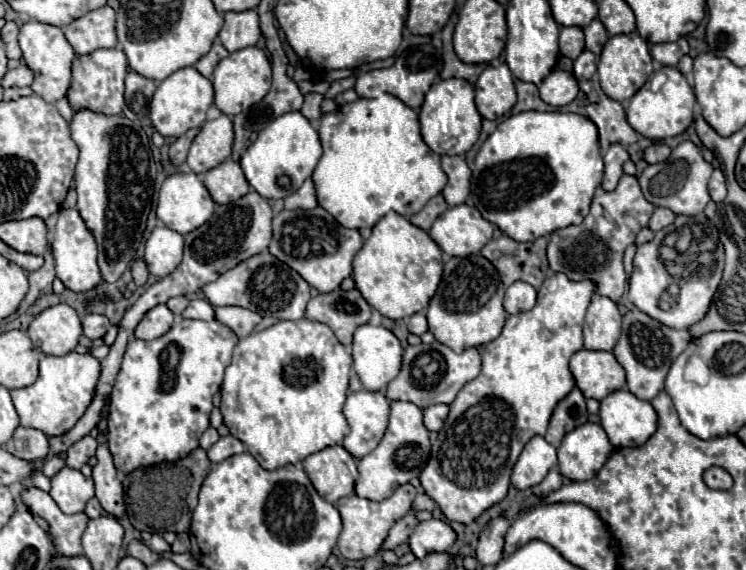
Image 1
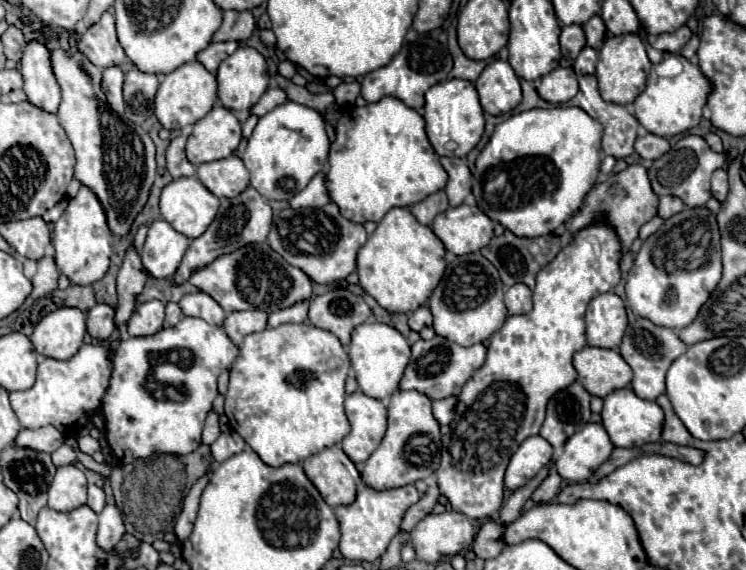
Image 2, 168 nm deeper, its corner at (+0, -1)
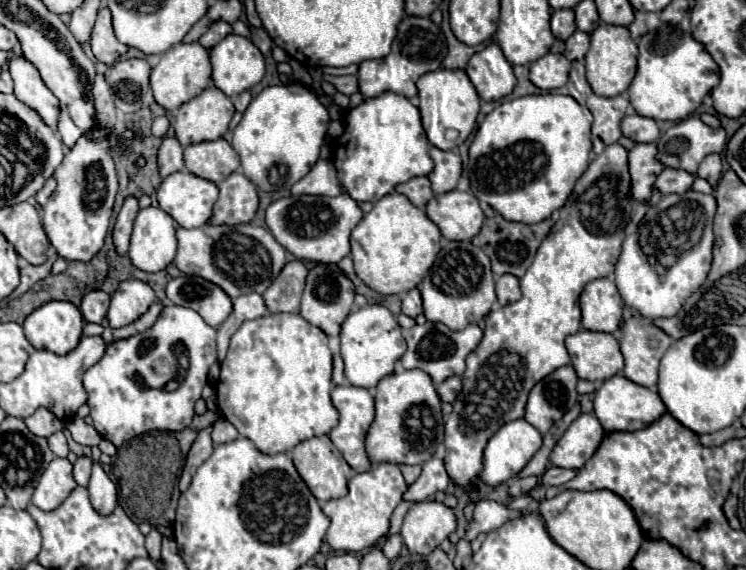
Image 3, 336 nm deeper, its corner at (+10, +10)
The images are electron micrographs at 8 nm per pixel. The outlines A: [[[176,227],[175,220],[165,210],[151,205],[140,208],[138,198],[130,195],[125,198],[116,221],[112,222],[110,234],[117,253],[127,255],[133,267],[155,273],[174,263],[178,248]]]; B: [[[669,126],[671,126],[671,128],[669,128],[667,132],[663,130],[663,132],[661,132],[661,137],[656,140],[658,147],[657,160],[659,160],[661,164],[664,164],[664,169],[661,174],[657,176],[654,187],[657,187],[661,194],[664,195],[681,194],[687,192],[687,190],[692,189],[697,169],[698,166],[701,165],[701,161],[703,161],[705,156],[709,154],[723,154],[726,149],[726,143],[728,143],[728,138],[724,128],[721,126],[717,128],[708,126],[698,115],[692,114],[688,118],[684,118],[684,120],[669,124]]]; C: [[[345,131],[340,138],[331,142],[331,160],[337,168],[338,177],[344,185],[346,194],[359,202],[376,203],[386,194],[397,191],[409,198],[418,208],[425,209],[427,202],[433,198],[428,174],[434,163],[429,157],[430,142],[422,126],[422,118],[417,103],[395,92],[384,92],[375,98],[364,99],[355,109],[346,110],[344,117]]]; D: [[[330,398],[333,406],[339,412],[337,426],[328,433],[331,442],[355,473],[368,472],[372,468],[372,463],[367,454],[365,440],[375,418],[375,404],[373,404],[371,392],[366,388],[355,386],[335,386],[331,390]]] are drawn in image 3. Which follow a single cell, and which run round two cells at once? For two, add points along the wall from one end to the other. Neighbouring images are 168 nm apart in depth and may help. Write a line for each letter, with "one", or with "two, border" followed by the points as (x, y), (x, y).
A: two, border (140, 208), (136, 212), (132, 223), (126, 254)
B: two, border (664, 167), (683, 167), (695, 175)
C: two, border (427, 176), (411, 177), (399, 183), (394, 190)
D: one

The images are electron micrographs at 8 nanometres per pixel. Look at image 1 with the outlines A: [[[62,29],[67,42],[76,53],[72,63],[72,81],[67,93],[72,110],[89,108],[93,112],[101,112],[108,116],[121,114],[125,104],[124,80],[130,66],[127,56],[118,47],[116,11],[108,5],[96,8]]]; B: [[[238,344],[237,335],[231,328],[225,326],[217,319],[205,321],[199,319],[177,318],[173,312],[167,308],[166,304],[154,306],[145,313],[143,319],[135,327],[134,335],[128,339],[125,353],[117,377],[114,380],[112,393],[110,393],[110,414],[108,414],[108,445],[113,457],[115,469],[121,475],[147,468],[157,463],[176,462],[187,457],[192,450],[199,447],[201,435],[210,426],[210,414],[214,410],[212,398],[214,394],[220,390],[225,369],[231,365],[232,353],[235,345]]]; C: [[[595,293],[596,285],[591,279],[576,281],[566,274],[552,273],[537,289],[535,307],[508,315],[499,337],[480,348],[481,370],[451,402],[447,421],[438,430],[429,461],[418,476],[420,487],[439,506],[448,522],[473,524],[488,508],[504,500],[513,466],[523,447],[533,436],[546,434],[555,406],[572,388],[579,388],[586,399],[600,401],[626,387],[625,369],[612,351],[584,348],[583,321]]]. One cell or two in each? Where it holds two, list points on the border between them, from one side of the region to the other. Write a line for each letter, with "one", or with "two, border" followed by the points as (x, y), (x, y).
A: two, border (117, 47), (99, 48), (90, 53), (76, 55)
B: two, border (177, 318), (168, 330), (159, 337), (141, 339), (133, 336)
C: two, border (583, 348), (579, 349), (568, 360), (568, 367), (576, 386)

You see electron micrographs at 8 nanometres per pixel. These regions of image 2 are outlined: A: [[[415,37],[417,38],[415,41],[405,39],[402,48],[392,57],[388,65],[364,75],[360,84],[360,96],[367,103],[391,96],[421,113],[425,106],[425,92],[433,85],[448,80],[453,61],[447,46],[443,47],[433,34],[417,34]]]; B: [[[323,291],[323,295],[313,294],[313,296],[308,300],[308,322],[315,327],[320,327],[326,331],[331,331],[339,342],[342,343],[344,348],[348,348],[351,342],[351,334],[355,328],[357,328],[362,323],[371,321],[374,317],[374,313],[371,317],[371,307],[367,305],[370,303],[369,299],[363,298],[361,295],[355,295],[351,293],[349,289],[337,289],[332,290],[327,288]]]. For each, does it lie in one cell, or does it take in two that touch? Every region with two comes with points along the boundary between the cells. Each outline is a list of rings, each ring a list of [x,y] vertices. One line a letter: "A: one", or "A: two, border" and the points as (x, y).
A: one
B: one

